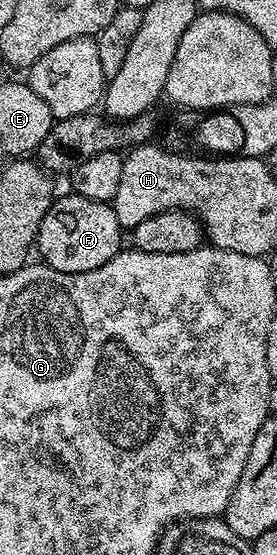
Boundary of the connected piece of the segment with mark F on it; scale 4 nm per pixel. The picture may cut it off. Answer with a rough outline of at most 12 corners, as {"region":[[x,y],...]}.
{"region":[[69,191],[35,242],[55,271],[103,267],[123,248],[112,204]]}

